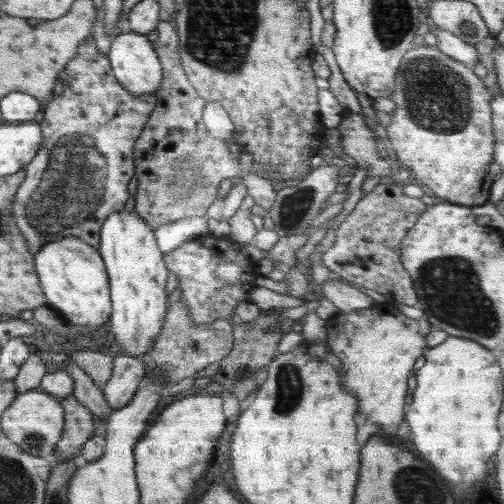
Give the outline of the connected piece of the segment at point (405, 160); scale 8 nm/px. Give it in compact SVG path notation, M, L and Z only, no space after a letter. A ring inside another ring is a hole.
M413 45L402 57L396 72L396 88L388 98L396 102L397 107L390 112L391 122L386 127L386 141L393 147L395 162L410 170L410 181L448 203L474 206L490 202L489 191L493 180L488 172L495 152L491 129L492 94L473 69L446 56L436 46Z

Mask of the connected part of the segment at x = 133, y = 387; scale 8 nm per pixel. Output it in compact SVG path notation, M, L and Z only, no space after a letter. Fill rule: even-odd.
M120 352L112 364L112 374L104 385L103 394L108 406L117 411L128 405L139 389L148 373L148 361L146 358L130 356L128 352Z

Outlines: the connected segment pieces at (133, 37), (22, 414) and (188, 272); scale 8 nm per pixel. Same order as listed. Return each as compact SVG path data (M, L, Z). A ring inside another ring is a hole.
M125 29L112 40L107 56L118 82L134 96L158 90L163 70L146 35Z
M39 388L17 395L13 404L1 414L1 428L8 438L26 453L46 457L56 449L57 443L64 436L65 411L56 396Z
M206 234L163 255L169 273L178 276L178 288L182 292L178 301L188 307L192 321L198 325L218 318L228 319L240 302L251 300L250 292L258 285L255 282L259 276L255 268L256 262L244 256L239 246L233 249L231 245L234 242L230 242L230 239Z

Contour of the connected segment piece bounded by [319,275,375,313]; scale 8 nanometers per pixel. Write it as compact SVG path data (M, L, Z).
M334 275L326 282L323 282L319 288L323 292L323 298L328 298L334 306L337 306L341 312L354 312L354 310L364 310L371 307L375 301L372 297L361 292L351 284L345 284L341 280L335 280Z

